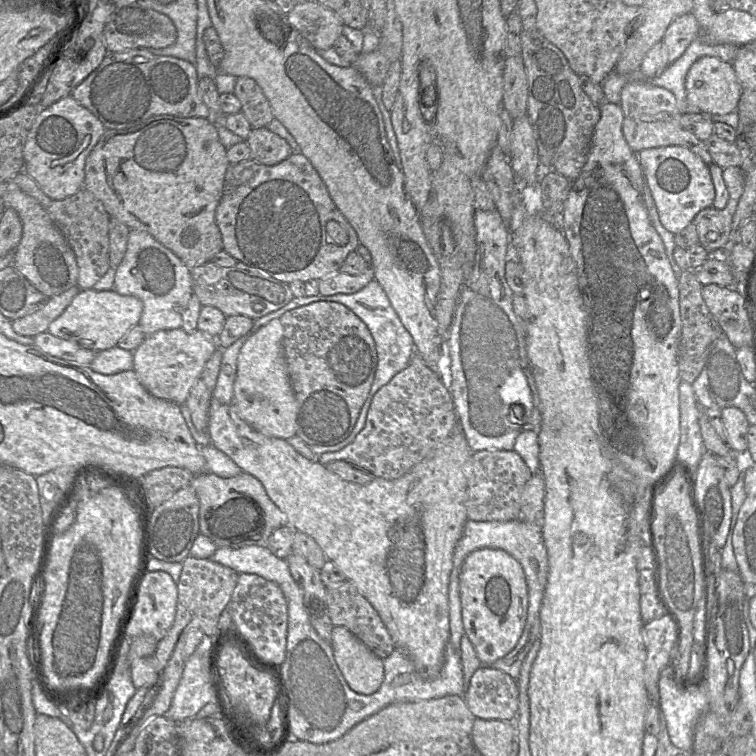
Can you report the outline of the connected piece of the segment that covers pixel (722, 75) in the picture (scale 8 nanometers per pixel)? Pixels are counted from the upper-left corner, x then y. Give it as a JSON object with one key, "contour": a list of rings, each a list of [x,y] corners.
{"contour":[[[703,56],[693,63],[685,78],[685,92],[688,103],[700,112],[725,115],[737,110],[742,87],[732,64],[711,56]]]}

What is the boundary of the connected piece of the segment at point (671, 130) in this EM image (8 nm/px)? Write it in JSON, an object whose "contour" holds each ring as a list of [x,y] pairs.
{"contour":[[[629,82],[621,90],[620,106],[623,112],[623,135],[635,153],[644,149],[678,145],[690,149],[707,165],[713,163],[706,144],[681,126],[681,113],[675,96],[669,90],[650,82]]]}

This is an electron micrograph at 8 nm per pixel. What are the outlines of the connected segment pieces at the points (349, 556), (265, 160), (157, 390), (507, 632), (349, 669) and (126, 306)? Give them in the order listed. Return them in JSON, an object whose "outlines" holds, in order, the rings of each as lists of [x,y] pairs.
{"outlines":[[[[211,399],[207,434],[211,439],[211,445],[228,456],[243,472],[252,475],[261,482],[270,499],[287,516],[288,525],[294,528],[294,530],[311,536],[321,547],[326,558],[332,561],[344,574],[346,580],[352,582],[360,593],[372,604],[390,633],[396,649],[401,649],[407,653],[414,664],[416,672],[424,679],[436,678],[441,671],[445,647],[450,638],[449,581],[453,568],[454,550],[462,536],[464,525],[468,520],[466,510],[467,479],[463,473],[463,467],[472,456],[473,451],[467,443],[461,426],[457,424],[452,433],[440,443],[431,456],[416,464],[402,477],[395,480],[375,477],[371,482],[364,485],[341,479],[338,475],[329,471],[325,465],[318,462],[317,459],[308,460],[299,454],[287,440],[269,437],[256,431],[239,417],[232,404],[224,405]]],[[[266,127],[251,129],[245,141],[250,148],[251,159],[266,166],[276,165],[292,154],[289,144]]],[[[182,328],[160,330],[146,336],[133,352],[133,370],[152,396],[183,405],[217,347],[216,338],[208,337],[198,329],[192,333],[186,333]]],[[[475,550],[463,562],[459,592],[464,633],[472,643],[482,666],[489,666],[508,654],[523,632],[528,610],[528,592],[523,569],[504,550]]],[[[334,626],[331,647],[349,687],[358,694],[376,692],[384,680],[383,659],[343,626]]],[[[79,290],[64,312],[48,327],[50,334],[76,342],[84,349],[101,352],[117,347],[118,342],[134,326],[138,325],[143,311],[142,302],[133,296],[115,292]]]]}

